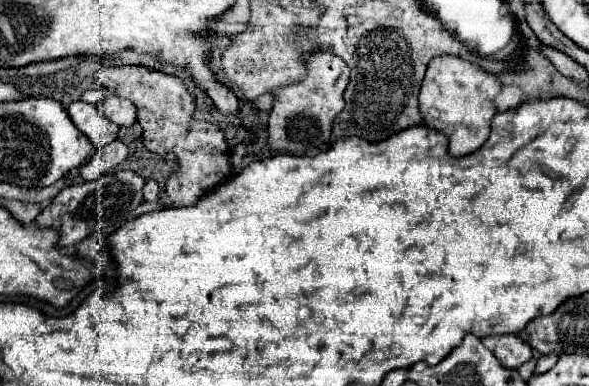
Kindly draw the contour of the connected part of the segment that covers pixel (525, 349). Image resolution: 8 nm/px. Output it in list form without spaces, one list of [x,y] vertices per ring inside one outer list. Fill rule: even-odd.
[[[490,335],[490,337],[484,337],[482,343],[508,369],[518,369],[522,363],[532,359],[532,349],[516,335]]]

